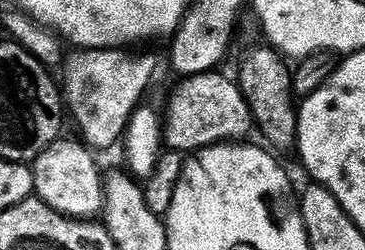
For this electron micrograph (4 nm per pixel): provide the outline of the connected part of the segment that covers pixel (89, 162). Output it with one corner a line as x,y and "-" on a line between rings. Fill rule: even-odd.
64,138
53,143
35,156
33,170
35,172
34,194
48,203
54,211
65,209
65,215
72,213
89,213
98,216
105,207
105,183
99,177
99,167
95,164
93,151
82,142

